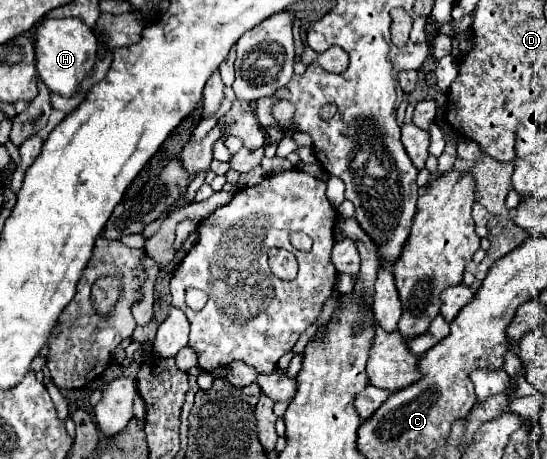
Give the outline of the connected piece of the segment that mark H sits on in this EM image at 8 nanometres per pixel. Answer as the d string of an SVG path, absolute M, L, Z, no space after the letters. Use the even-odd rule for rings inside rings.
M42 19L34 25L34 49L36 71L40 79L46 83L46 87L58 95L72 97L78 91L80 81L92 71L96 63L98 39L82 19Z

